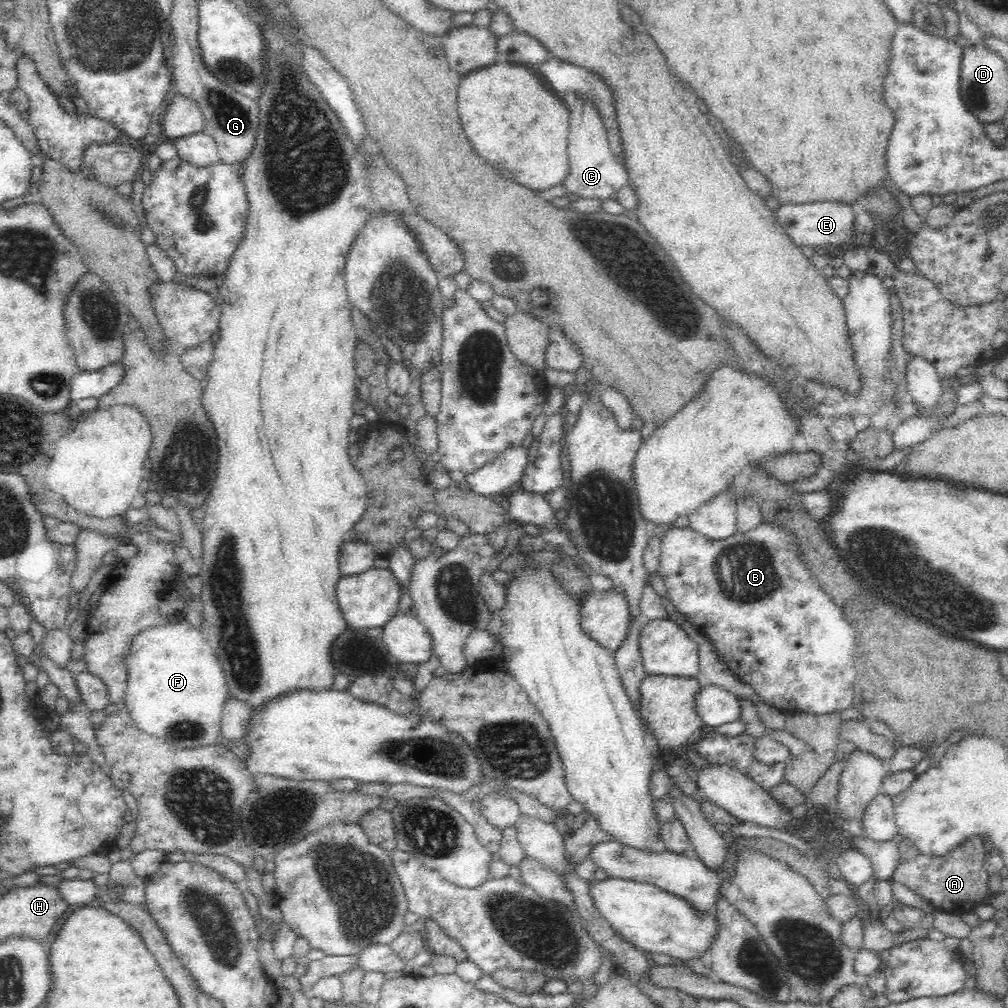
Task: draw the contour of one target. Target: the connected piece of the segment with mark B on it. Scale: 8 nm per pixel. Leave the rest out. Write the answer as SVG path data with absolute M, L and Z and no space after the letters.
M763 521L756 528L746 532L737 530L736 534L725 539L710 540L703 534L696 532L690 525L684 526L684 528L672 526L661 538L661 558L656 572L662 575L669 600L674 604L674 608L678 610L679 621L691 624L698 632L701 632L714 645L719 659L724 661L727 667L743 683L749 684L765 703L788 712L808 711L817 715L842 711L851 706L853 686L857 675L853 659L854 630L842 618L840 607L830 598L828 593L818 586L817 581L813 578L812 566L810 562L806 562L801 540L798 539L798 533L794 529L790 529L790 527L780 524L778 521Z

